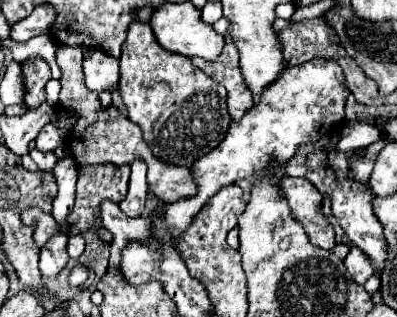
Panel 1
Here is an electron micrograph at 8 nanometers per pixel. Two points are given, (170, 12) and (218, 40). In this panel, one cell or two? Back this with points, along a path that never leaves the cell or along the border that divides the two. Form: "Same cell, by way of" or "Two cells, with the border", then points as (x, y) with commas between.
Same cell, by way of (189, 35)

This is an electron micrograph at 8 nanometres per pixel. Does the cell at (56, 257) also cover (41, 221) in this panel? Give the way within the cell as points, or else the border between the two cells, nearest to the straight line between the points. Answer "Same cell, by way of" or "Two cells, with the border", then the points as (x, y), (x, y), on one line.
Two cells, with the border (40, 248), (42, 248), (50, 240), (50, 237), (52, 237), (52, 235), (54, 235), (54, 233), (57, 233), (60, 229)

